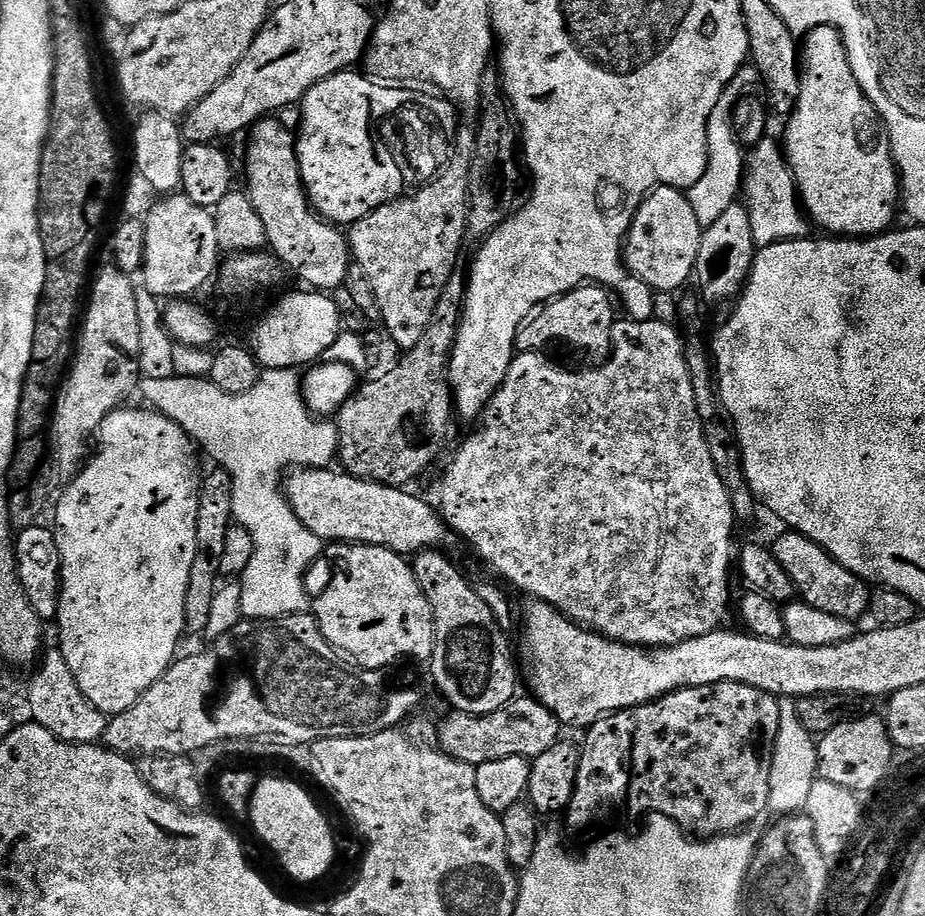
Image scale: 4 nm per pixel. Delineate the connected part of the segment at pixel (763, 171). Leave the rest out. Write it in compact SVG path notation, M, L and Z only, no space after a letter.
M722 102L714 110L708 123L708 169L693 188L687 189L686 195L698 214L701 226L718 222L732 204L737 203L740 183L744 180L744 196L750 214L750 226L754 226L754 238L757 245L767 246L781 244L787 240L802 240L809 235L809 217L806 215L796 177L788 164L786 153L779 143L765 138L751 149L752 157L748 160L748 173L744 176L744 152L735 135L733 121L730 119L730 108Z

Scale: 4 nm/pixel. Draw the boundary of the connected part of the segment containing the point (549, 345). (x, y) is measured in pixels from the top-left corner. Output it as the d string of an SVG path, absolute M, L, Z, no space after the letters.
M595 282L586 283L543 305L521 331L519 347L525 352L565 356L568 360L577 360L580 366L605 364L612 356L612 331L618 323L615 307L613 293L607 287Z

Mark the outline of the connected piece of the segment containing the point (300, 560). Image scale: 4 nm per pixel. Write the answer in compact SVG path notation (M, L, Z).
M178 348L174 354L177 375L170 379L143 377L138 385L139 395L142 394L155 411L181 425L201 451L205 451L232 478L231 515L239 527L252 532L256 547L254 558L250 558L250 566L242 574L242 602L245 613L256 620L273 620L279 616L307 613L310 600L308 604L308 588L304 585L304 579L307 578L312 563L319 558L320 551L326 548L326 544L300 521L282 487L282 477L292 469L329 467L333 463L331 460L337 459L340 450L340 429L327 419L317 418L304 403L302 376L297 369L263 369L255 386L242 394L234 395L206 378L211 375L214 360L215 355L209 349Z

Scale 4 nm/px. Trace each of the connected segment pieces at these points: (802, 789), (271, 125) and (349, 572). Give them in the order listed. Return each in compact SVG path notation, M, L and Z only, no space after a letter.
M784 702L780 706L780 733L770 770L770 798L768 808L776 814L800 814L804 812L806 798L810 798L810 786L818 779L820 750L817 737L808 732L798 716L795 703Z
M276 118L256 121L248 140L248 185L246 191L266 226L267 247L287 268L298 272L312 290L332 290L345 287L348 269L353 267L352 249L348 237L337 225L325 222L312 206L300 177L296 153L297 137Z
M348 544L340 552L340 557L336 560L336 569L332 572L332 581L324 588L324 593L320 596L320 601L315 601L314 604L314 615L316 621L320 623L320 629L322 634L333 646L333 649L337 653L343 654L345 657L351 658L361 669L364 670L376 670L381 666L380 664L380 647L385 644L392 652L401 652L404 656L428 656L431 657L435 653L438 647L438 641L436 639L436 617L434 615L434 609L430 606L430 602L422 586L420 585L419 578L416 576L416 569L411 563L408 564L403 555L399 552L392 552L389 548L379 548L373 544Z

